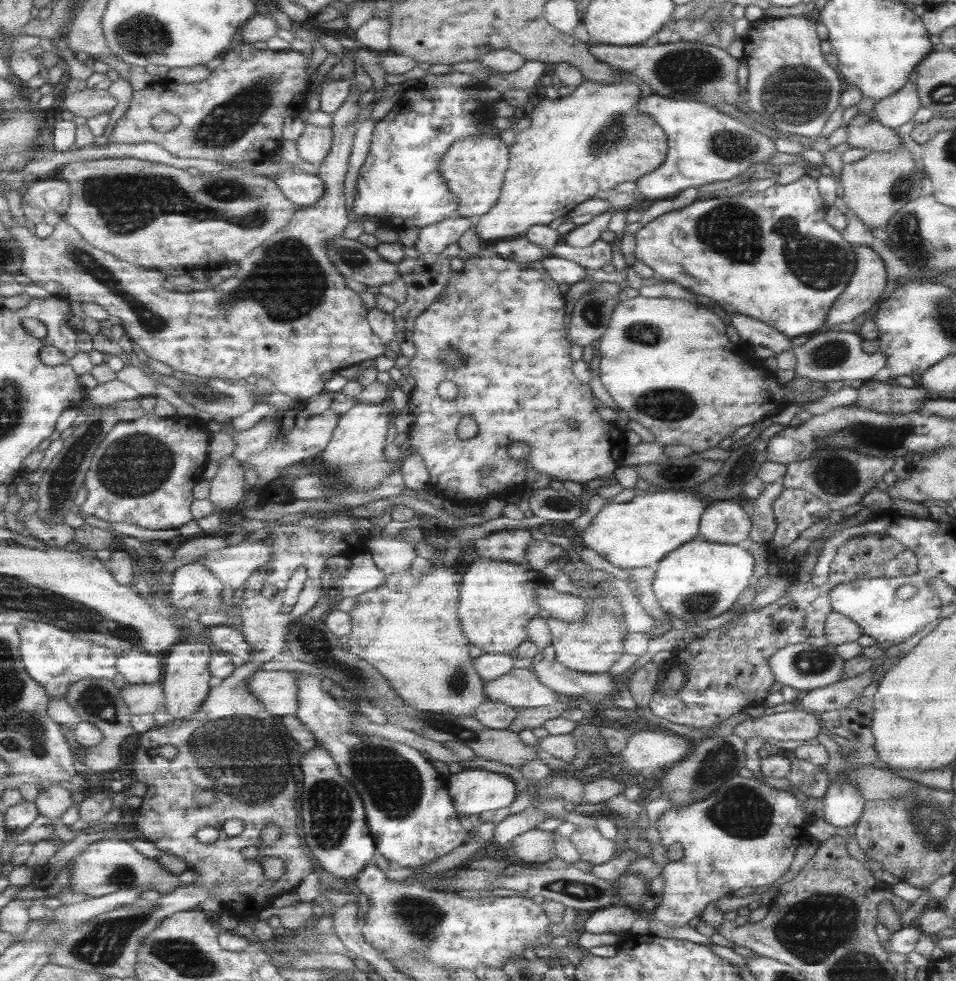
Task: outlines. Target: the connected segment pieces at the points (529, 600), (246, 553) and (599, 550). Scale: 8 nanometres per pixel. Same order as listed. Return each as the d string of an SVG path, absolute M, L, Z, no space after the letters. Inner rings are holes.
M477 558L472 568L467 569L466 576L461 576L464 594L459 606L463 629L473 647L478 647L482 653L511 654L516 648L527 640L527 624L540 612L536 590L540 586L550 584L542 572L527 566L514 565L503 561L488 558Z
M266 540L241 543L204 554L200 561L222 580L229 592L244 589L248 580L274 556L274 547Z
M680 490L638 492L630 501L604 506L592 518L590 526L580 533L581 548L593 550L616 568L659 564L672 550L698 537L700 518L705 508L701 498Z

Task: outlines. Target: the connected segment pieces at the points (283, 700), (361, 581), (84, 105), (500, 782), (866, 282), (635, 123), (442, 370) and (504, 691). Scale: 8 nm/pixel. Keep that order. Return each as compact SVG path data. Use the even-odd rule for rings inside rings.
M261 670L252 677L249 687L274 716L296 715L300 708L299 673Z
M367 552L351 558L349 569L342 574L335 573L340 578L335 588L343 598L360 597L382 585L386 585L388 574L383 572L375 562L374 556Z
M88 88L75 94L67 94L64 109L76 117L90 119L102 114L110 114L118 104L119 101L109 90Z
M464 769L447 779L459 812L473 818L481 812L509 808L518 796L515 780L490 769Z
M857 246L855 249L855 272L852 273L846 288L829 308L824 323L834 326L835 324L852 323L862 313L870 311L872 306L880 298L887 283L887 270L885 256L877 253L872 248Z
M618 71L618 74L620 74L620 81L616 81L616 83L602 85L585 80L580 87L575 88L570 96L559 98L557 101L546 98L532 103L528 113L528 116L532 120L531 126L515 134L514 144L512 144L510 148L510 168L508 168L506 180L504 180L502 195L495 206L492 207L486 215L479 217L479 221L475 226L476 234L482 238L482 240L500 241L522 237L524 234L527 234L527 231L532 226L536 226L537 224L548 225L552 220L556 220L556 218L560 218L560 216L568 215L569 212L574 210L581 202L586 202L588 199L611 193L612 189L616 188L618 184L637 182L640 177L644 177L650 172L656 171L656 168L661 166L667 157L667 136L662 129L657 128L656 123L651 121L647 116L638 113L638 102L641 100L641 90L638 86L639 82L628 73Z
M486 248L481 250L480 254L475 254L467 259L467 265L464 272L454 272L450 279L447 291L441 294L438 302L435 302L426 313L422 314L416 321L415 343L417 344L416 356L411 359L406 373L409 373L415 378L414 390L410 394L410 411L416 417L415 424L412 426L409 436L411 439L411 451L420 453L426 464L428 465L431 482L440 490L448 494L450 500L460 504L462 502L486 502L489 498L503 498L507 500L508 496L513 493L518 493L518 489L523 488L526 480L525 470L527 466L531 466L538 474L546 474L553 480L564 482L579 482L587 483L594 478L601 478L613 475L614 470L620 466L620 461L624 457L625 444L624 432L618 427L615 422L604 421L598 414L597 406L594 401L594 395L590 386L580 383L572 373L572 364L574 361L570 356L571 342L567 339L566 324L564 324L565 306L567 301L565 295L558 289L558 283L554 282L546 271L544 270L542 260L532 261L530 263L518 263L500 257L493 248ZM442 352L459 352L467 362L460 368L454 368L442 363L440 356ZM444 380L451 380L460 390L460 394L453 401L444 401L438 394L438 386ZM466 416L473 416L478 425L478 434L468 440L462 440L458 436L458 426L462 422L462 418ZM569 420L576 420L578 426L570 428L568 426ZM515 442L523 442L530 451L527 452L524 460L516 460L510 456L508 452L509 446ZM489 466L491 472L489 474L482 474L481 468Z
M513 668L504 676L486 682L485 695L488 701L504 703L515 709L552 706L563 699L544 686L530 668Z

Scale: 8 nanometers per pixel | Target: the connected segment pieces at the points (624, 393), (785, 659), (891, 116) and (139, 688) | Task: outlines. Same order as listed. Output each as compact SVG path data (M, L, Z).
M640 295L635 298L624 299L624 301L620 301L616 305L614 312L612 312L612 318L610 318L610 324L608 324L604 334L599 339L600 344L598 344L596 353L600 354L598 374L602 386L606 388L606 392L610 394L610 398L614 400L622 413L629 419L642 424L644 428L648 428L654 434L654 440L663 447L682 445L689 446L693 452L710 450L710 448L718 447L722 440L732 437L732 434L738 428L748 426L748 424L753 424L767 417L772 417L787 405L785 400L785 396L787 396L785 385L780 384L775 379L773 372L770 374L770 378L768 378L768 372L764 370L766 367L761 362L758 366L750 364L750 358L744 358L740 354L740 348L736 348L728 340L724 322L714 312L710 312L706 308L700 308L694 302L688 302L688 300L670 300L670 298L646 298Z
M788 644L786 648L780 648L774 652L769 659L769 670L771 679L794 690L808 692L816 688L822 688L829 684L842 680L841 672L843 664L846 663L836 654L833 645L821 648L813 648L808 644Z
M909 82L900 88L896 94L876 101L873 112L880 124L897 130L902 124L912 120L920 106L916 84Z
M162 682L158 683L127 683L123 688L124 702L131 708L133 715L155 715L167 702L167 692Z

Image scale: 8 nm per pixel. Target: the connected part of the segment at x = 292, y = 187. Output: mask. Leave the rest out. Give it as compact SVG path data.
M289 169L276 174L273 179L298 208L315 206L327 194L326 182L319 175Z

